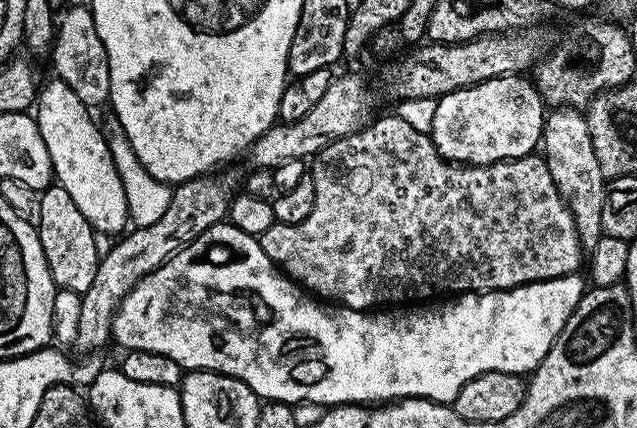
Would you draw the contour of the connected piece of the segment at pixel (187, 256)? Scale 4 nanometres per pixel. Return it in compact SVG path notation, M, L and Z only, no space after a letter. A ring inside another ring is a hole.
M221 222L204 230L199 237L175 252L158 269L136 282L133 290L118 305L118 313L114 315L112 340L115 345L118 343L122 350L148 350L156 354L164 354L168 358L172 358L172 362L176 362L183 370L222 372L225 376L231 376L247 384L255 396L263 401L279 400L291 406L303 402L325 406L339 404L378 406L383 402L397 402L413 398L415 400L432 400L435 404L450 404L469 380L485 372L533 373L538 363L548 354L548 350L560 334L560 330L564 330L564 322L568 322L568 318L574 313L576 306L588 291L587 281L583 277L582 281L580 277L581 275L571 274L551 280L537 280L535 284L521 284L518 288L507 288L501 292L458 294L453 298L443 299L446 301L436 305L435 308L414 306L411 307L414 308L411 312L391 311L394 312L391 316L374 316L357 308L341 306L335 307L333 309L335 312L329 312L325 308L325 306L327 307L325 303L311 298L289 276L280 274L279 269L268 258L268 254L264 254L264 250L255 237L244 234L244 230L240 230L235 224Z

